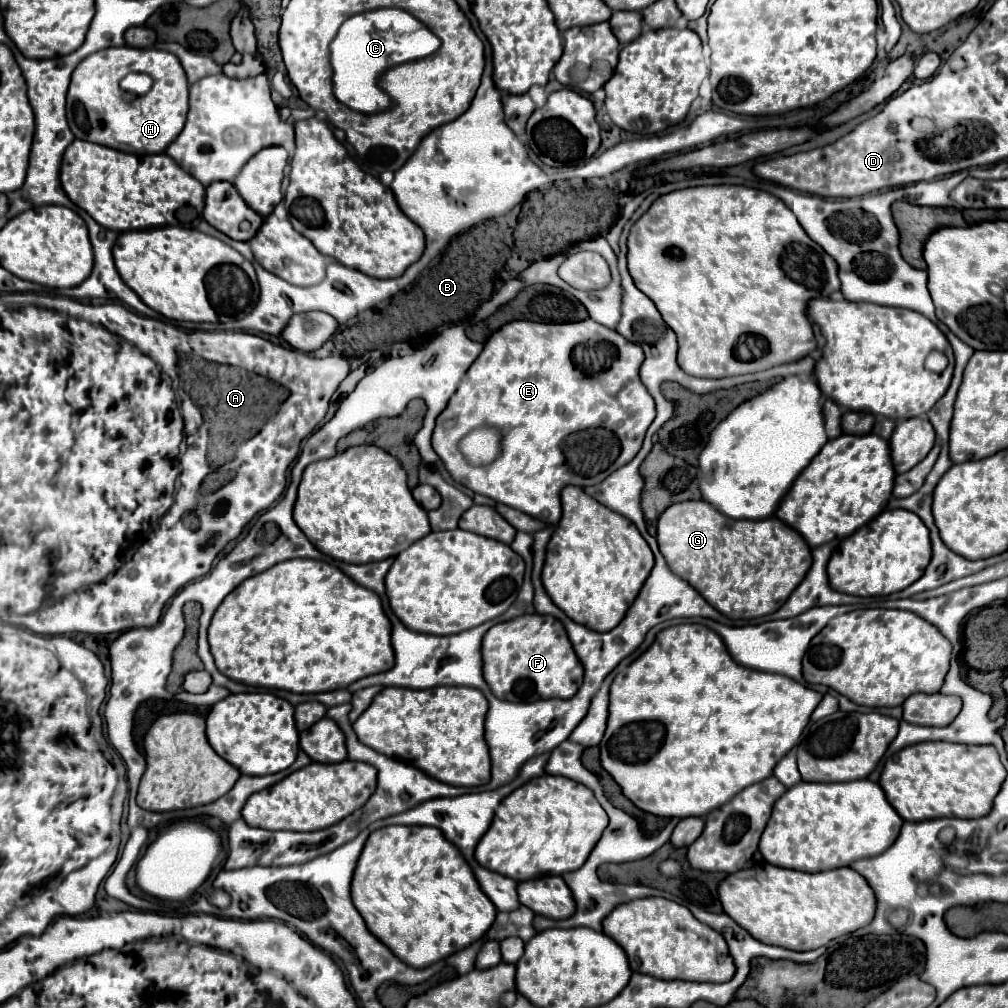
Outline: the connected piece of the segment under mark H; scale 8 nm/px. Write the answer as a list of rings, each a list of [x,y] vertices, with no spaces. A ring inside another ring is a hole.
[[[113,47],[101,49],[83,59],[73,71],[67,93],[67,121],[77,139],[99,143],[111,149],[123,149],[133,155],[163,153],[181,133],[187,117],[187,79],[179,59],[159,49]],[[129,73],[147,73],[153,79],[149,93],[125,101],[119,81]]]

